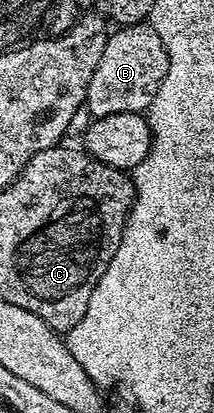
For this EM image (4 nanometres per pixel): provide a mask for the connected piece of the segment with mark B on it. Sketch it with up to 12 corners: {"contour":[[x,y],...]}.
{"contour":[[150,22],[116,26],[93,69],[92,119],[146,112],[168,69]]}

